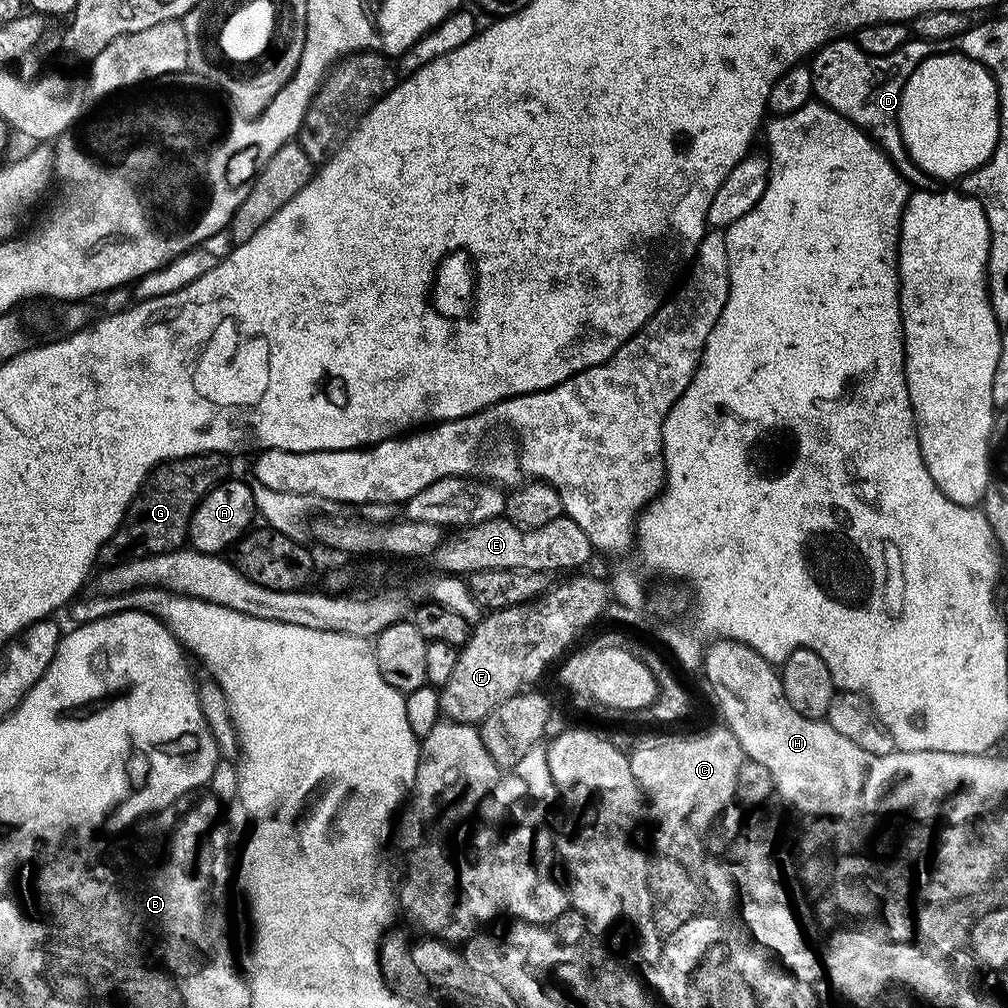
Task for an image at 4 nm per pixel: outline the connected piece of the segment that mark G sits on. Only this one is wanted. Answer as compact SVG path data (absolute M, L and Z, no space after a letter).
M200 452L197 456L179 456L176 460L165 460L155 469L140 495L132 501L124 523L100 547L99 563L109 566L125 558L185 547L194 510L202 502L202 498L210 494L210 490L229 479L228 460L229 457L223 452Z

